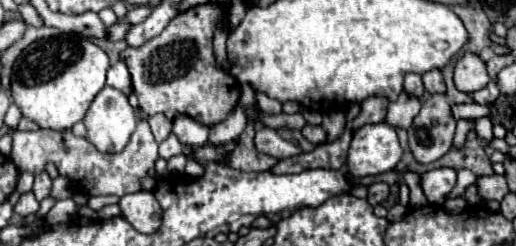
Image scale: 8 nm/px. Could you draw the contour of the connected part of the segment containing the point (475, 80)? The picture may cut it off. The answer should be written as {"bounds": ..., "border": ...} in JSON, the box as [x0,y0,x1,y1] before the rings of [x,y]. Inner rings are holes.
{"bounds":[454,52,490,92],"border":[[[466,52],[454,68],[454,84],[462,92],[474,92],[484,88],[490,82],[490,76],[486,72],[486,64],[480,60],[478,54]]]}

